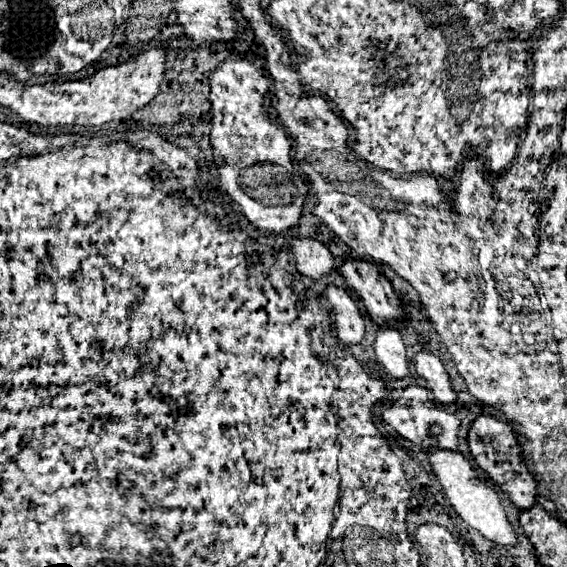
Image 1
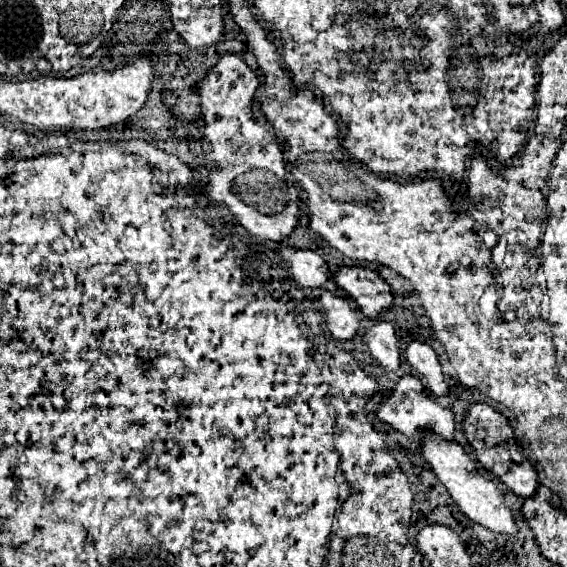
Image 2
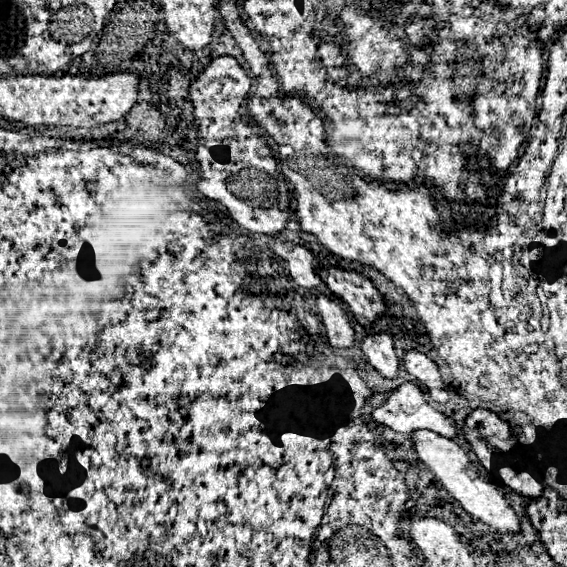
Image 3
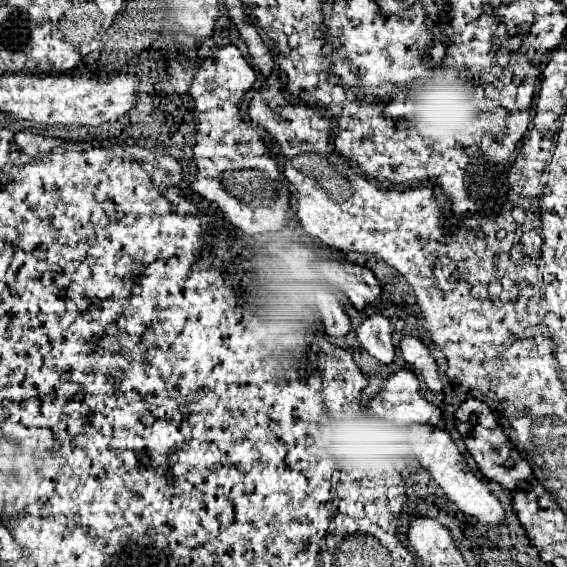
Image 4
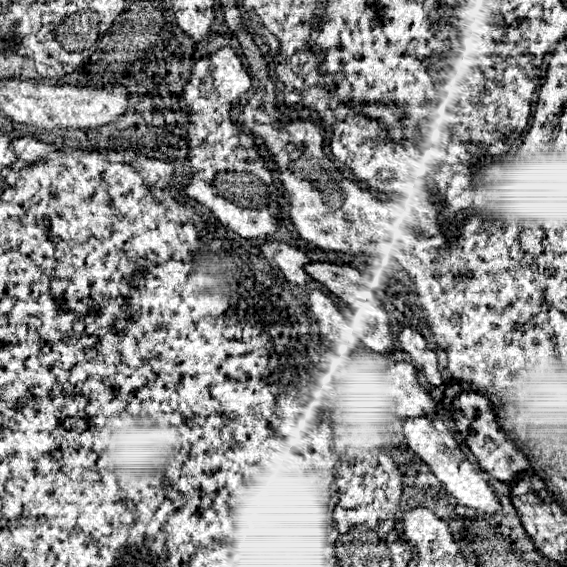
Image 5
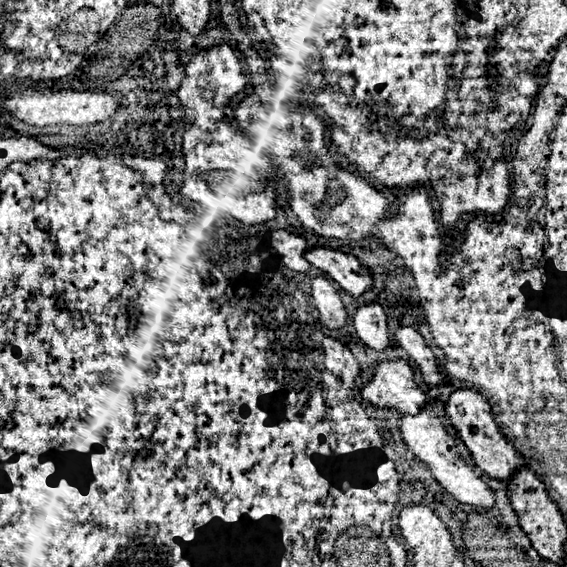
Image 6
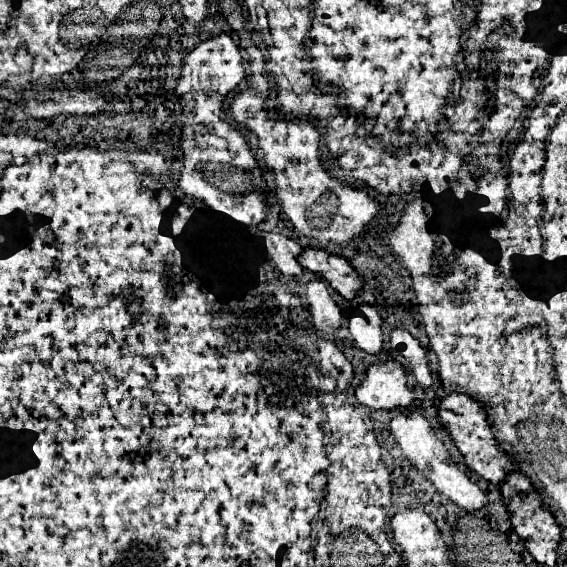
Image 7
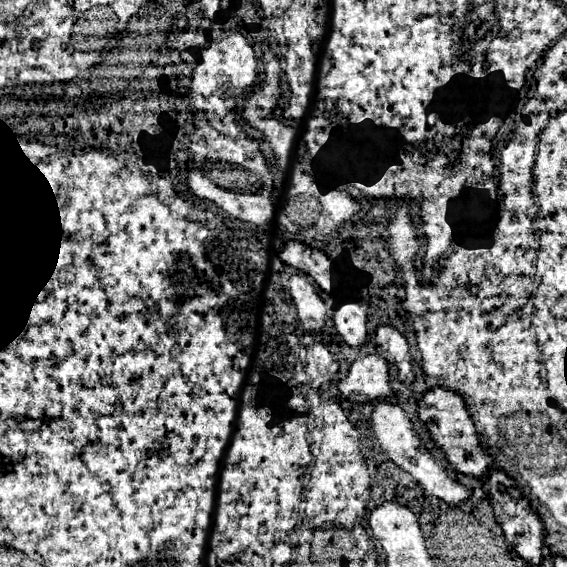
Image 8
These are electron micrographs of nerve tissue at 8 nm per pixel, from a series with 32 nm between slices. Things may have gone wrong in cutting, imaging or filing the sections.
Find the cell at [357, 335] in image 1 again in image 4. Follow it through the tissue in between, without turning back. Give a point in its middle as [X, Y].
[337, 323]

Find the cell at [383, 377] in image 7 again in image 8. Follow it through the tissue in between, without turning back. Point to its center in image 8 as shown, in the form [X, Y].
[367, 380]

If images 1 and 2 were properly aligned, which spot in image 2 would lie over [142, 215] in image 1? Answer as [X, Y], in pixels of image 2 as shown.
[142, 219]

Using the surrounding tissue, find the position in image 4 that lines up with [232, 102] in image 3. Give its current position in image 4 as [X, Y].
[237, 99]

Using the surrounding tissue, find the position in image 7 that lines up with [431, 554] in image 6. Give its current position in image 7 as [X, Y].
[428, 559]

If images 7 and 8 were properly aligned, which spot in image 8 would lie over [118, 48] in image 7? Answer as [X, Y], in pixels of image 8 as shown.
[132, 51]

